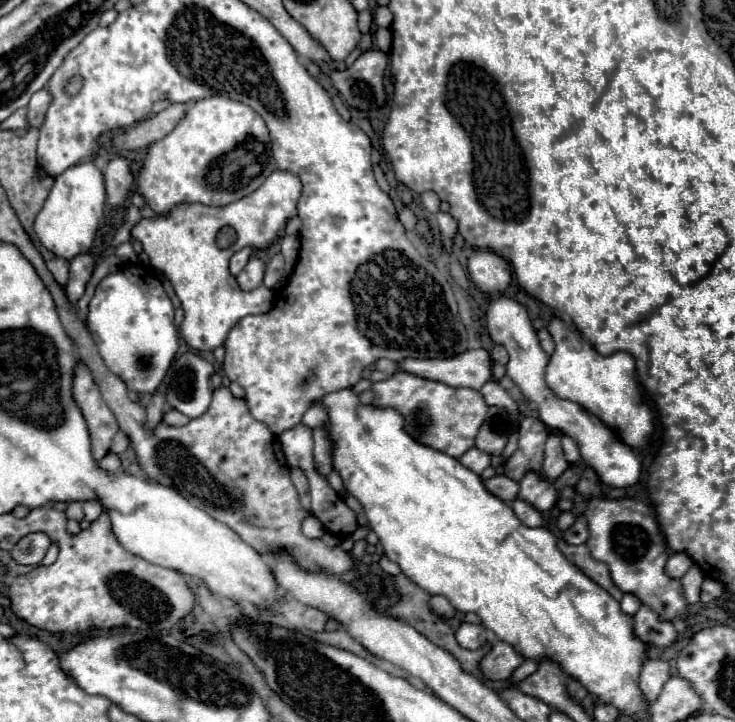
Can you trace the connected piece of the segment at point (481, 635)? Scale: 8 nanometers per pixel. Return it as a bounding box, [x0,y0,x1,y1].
[456,623,486,649]

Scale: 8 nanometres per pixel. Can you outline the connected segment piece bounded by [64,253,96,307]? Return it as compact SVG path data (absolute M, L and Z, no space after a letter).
M80 253L70 261L70 277L64 289L66 289L68 301L72 301L72 307L76 307L78 299L84 295L84 289L92 277L94 265L96 263L94 263L92 253Z

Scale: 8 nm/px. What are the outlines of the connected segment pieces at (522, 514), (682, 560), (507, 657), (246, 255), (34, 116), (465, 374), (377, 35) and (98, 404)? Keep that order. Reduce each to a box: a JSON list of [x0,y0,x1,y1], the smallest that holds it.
[[510,499,542,527],[664,553,694,579],[480,641,524,681],[230,247,252,277],[28,89,50,127],[400,349,492,389],[374,29,392,53],[72,363,118,461]]

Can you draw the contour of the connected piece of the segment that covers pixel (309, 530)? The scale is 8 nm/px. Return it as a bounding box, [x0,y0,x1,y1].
[302,515,326,539]

